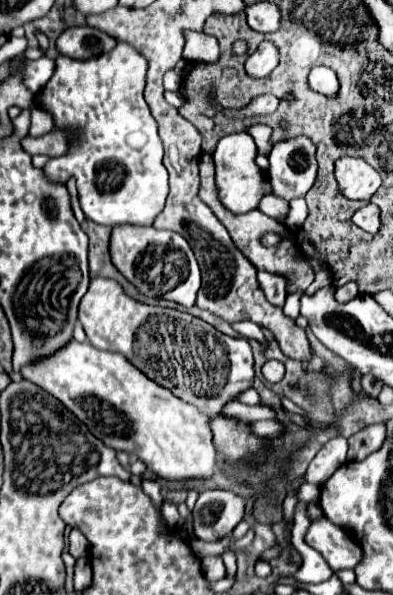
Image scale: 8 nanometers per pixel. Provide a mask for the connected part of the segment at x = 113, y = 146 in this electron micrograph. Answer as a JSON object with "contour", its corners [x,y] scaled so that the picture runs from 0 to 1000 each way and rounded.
{"contour":[[[298,72],[277,89],[262,89],[226,103],[196,103],[181,96],[145,96],[140,123],[89,160],[99,183],[135,197],[135,210],[176,220],[186,247],[155,261],[135,264],[109,284],[135,304],[170,304],[181,294],[196,297],[201,341],[221,368],[293,382],[303,375],[333,378],[384,378],[389,368],[415,355],[420,331],[430,324],[425,284],[415,277],[415,240],[399,227],[399,207],[379,187],[379,176],[364,166],[369,146],[369,96],[323,72]]]}

